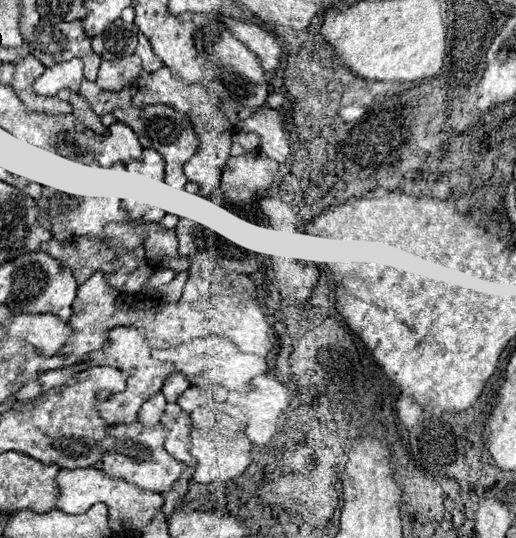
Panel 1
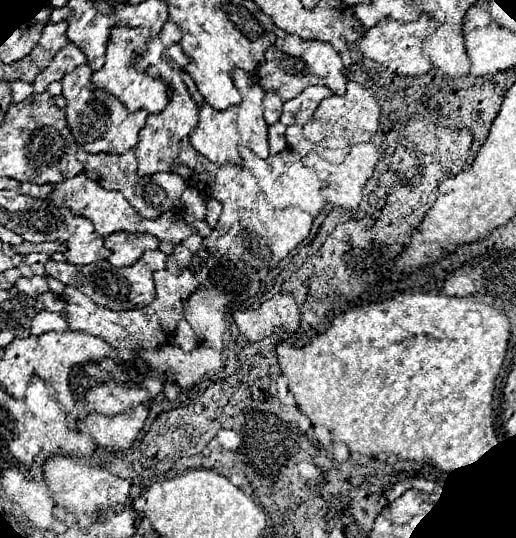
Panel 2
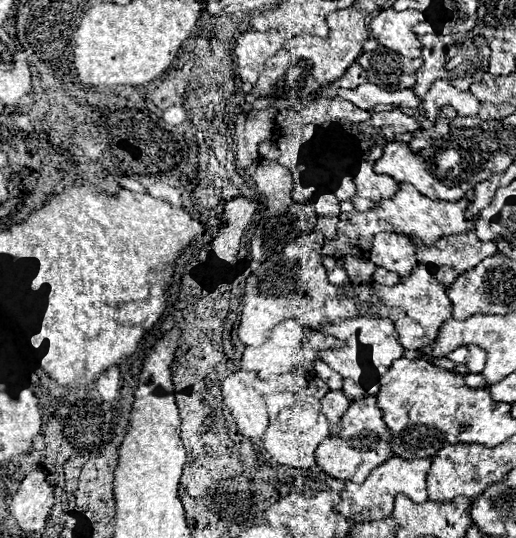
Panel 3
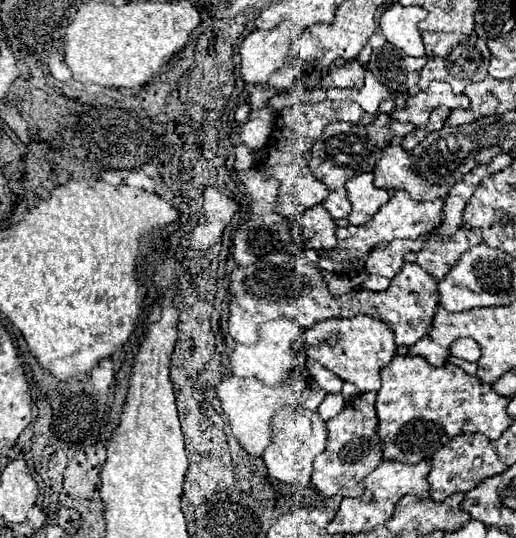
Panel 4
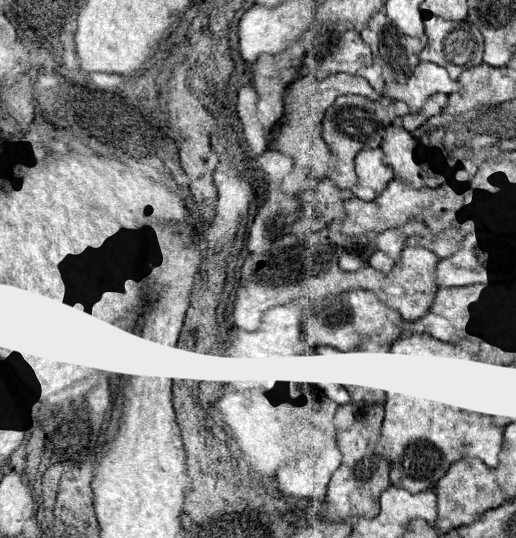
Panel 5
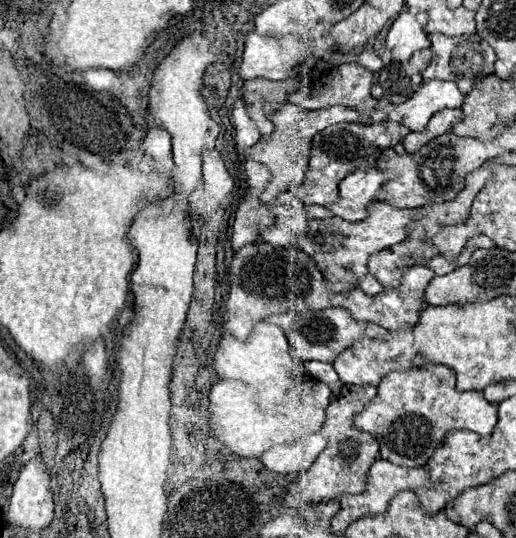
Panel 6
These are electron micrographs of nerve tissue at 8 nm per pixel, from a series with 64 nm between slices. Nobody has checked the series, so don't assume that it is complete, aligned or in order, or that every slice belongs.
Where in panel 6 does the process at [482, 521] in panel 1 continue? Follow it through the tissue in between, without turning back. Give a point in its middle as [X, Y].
[31, 506]

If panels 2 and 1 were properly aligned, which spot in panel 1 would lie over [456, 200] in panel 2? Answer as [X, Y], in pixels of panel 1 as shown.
[356, 469]

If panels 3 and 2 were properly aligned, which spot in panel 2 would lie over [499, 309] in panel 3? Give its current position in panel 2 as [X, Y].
[111, 96]

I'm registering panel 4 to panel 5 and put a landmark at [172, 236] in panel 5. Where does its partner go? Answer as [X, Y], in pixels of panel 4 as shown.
[161, 238]

